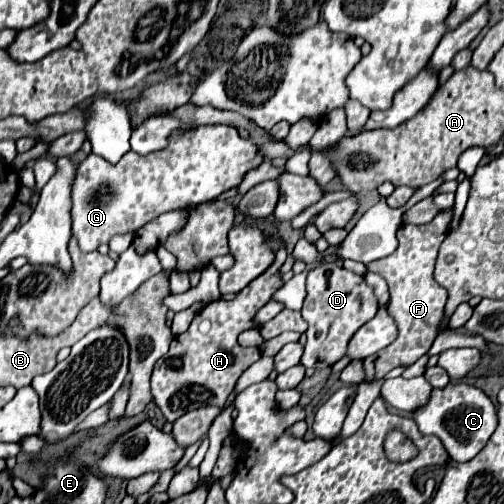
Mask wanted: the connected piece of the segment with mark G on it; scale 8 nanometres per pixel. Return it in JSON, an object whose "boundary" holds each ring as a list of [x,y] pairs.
{"boundary":[[[200,125],[192,131],[174,133],[166,149],[150,155],[138,155],[130,151],[118,161],[118,165],[110,165],[96,155],[88,155],[78,165],[78,175],[72,185],[72,235],[78,239],[82,251],[96,251],[100,243],[108,243],[118,233],[138,231],[160,213],[168,213],[190,203],[200,205],[204,201],[220,197],[230,189],[236,189],[236,185],[240,185],[240,181],[244,179],[244,173],[256,169],[256,165],[260,165],[262,161],[264,155],[258,153],[253,140],[243,139],[230,125]]]}

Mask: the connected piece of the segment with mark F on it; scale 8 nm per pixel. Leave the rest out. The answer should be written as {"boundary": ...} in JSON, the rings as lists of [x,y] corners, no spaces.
{"boundary":[[[446,209],[440,215],[436,215],[434,221],[430,221],[428,225],[422,227],[402,225],[398,231],[398,241],[400,241],[398,249],[392,255],[368,265],[368,269],[382,275],[390,287],[388,313],[394,317],[398,325],[398,339],[380,353],[364,359],[366,381],[378,381],[396,367],[412,365],[432,347],[438,329],[442,325],[444,305],[446,305],[446,289],[432,279],[432,273],[434,273],[438,247],[448,235],[450,221],[452,221],[452,209]]]}

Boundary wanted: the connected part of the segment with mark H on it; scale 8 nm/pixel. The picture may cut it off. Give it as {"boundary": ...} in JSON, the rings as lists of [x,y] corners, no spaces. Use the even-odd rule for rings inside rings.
{"boundary":[[[282,245],[276,251],[276,261],[270,265],[266,273],[254,279],[232,301],[208,303],[194,317],[188,331],[182,335],[176,335],[170,345],[170,351],[156,361],[152,371],[152,397],[166,421],[174,423],[184,413],[192,409],[208,407],[208,405],[224,407],[240,375],[262,357],[258,347],[240,347],[238,335],[244,329],[258,327],[254,323],[258,309],[262,309],[268,303],[270,295],[274,295],[284,285],[280,275],[280,267],[284,265],[284,261],[286,261],[286,247]],[[204,323],[208,323],[208,327]]]}

